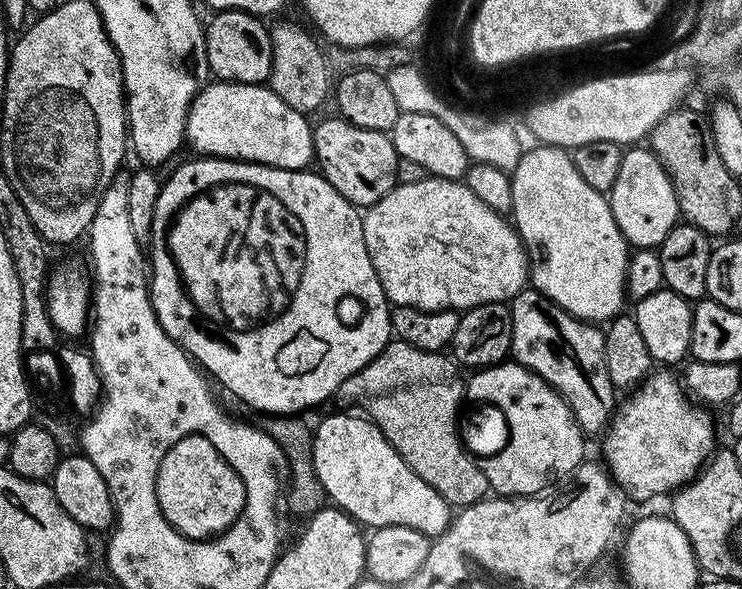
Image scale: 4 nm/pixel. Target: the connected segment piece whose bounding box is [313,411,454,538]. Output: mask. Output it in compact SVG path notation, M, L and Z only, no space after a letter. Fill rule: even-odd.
M344 412L326 417L314 428L314 470L327 499L361 526L372 524L373 529L406 526L429 538L442 535L454 515L442 494L422 482L422 478L402 462L376 424L363 415Z

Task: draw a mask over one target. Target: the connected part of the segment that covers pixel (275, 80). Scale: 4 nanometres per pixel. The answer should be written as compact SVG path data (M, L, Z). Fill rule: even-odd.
M277 19L270 28L272 69L266 84L274 94L278 94L278 98L282 98L282 102L286 102L286 106L305 114L313 114L312 112L318 111L327 100L328 103L330 100L328 60L324 57L323 50L320 49L321 41L311 31L308 33L302 25L284 19Z

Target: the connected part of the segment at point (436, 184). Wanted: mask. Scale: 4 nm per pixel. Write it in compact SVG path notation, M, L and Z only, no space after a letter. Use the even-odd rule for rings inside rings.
M427 178L409 184L397 183L396 187L388 191L377 204L372 204L366 209L362 219L368 257L371 258L380 284L384 287L385 296L393 305L401 308L420 308L424 312L467 310L477 308L480 304L502 304L511 301L512 297L526 287L526 249L520 241L519 232L501 213L490 210L490 206L486 206L486 202L482 202L482 198L478 198L478 194L474 194L474 190L470 190L467 184L461 181Z

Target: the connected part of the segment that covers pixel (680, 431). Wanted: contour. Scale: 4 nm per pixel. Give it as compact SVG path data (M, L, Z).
M653 371L631 393L628 401L617 407L610 427L603 433L603 463L616 485L624 491L625 497L636 500L652 500L663 492L675 493L690 481L695 480L700 469L708 463L716 444L716 424L707 407L693 402L686 395L686 389L679 379L671 376L671 371Z

